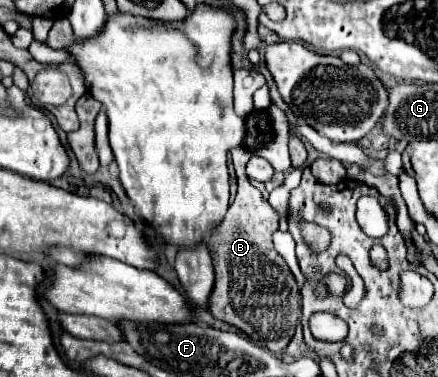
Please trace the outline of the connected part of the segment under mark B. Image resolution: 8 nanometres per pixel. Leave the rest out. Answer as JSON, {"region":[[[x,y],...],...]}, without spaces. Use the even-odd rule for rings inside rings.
{"region":[[[253,110],[245,118],[245,124],[245,144],[231,150],[239,190],[223,222],[219,222],[219,228],[215,226],[209,238],[209,250],[215,266],[215,286],[209,296],[209,310],[215,318],[241,328],[253,342],[265,342],[259,346],[267,346],[275,352],[279,346],[287,346],[291,342],[299,324],[299,286],[287,262],[273,248],[271,236],[277,232],[279,216],[245,174],[245,164],[253,156],[255,148],[275,138],[273,126],[269,116],[259,110]]]}

